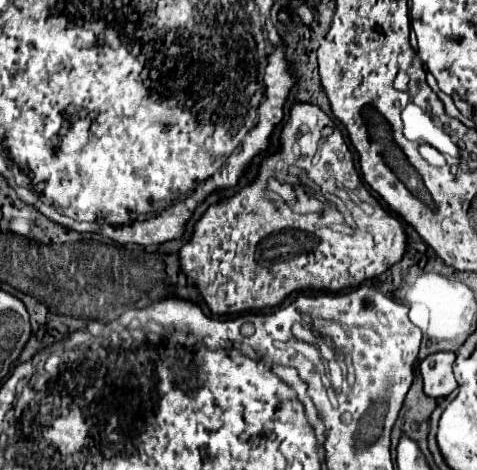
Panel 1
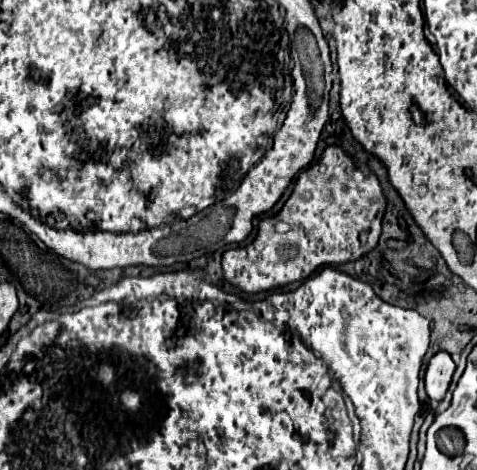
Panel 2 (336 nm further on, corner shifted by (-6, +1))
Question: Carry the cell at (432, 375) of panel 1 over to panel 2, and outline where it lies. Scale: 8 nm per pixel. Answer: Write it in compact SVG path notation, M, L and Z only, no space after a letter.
M446 351L436 353L428 361L424 383L426 383L426 393L432 401L442 401L444 399L454 371L456 371L456 363L452 361L450 353L446 353Z

